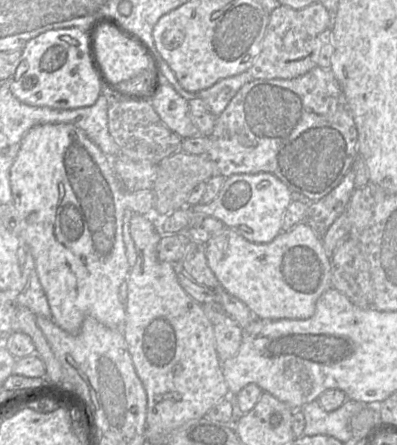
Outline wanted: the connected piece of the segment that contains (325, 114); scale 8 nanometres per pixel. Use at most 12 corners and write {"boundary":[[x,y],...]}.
{"boundary":[[330,69],[246,83],[216,118],[219,175],[318,201],[358,133]]}

